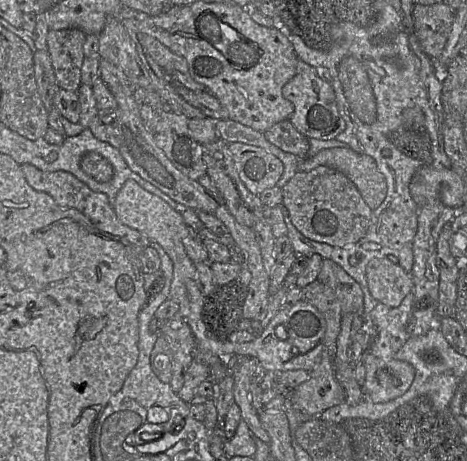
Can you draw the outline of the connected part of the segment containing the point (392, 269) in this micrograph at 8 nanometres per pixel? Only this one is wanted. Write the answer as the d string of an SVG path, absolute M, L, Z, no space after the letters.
M387 257L370 260L366 278L373 299L391 308L398 307L414 286L411 274Z

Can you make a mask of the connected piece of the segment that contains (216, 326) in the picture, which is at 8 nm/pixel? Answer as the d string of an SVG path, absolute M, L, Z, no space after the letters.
M239 276L228 283L215 286L215 288L204 297L201 309L201 319L207 330L218 341L229 341L229 336L237 330L238 324L243 319L243 308L248 295L248 286L241 283Z

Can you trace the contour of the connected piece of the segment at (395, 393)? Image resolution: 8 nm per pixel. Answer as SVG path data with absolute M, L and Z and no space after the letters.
M366 352L364 396L374 403L385 403L402 396L415 376L411 364L397 360L382 360Z

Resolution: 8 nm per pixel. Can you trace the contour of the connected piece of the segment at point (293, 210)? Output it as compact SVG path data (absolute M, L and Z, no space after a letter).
M322 165L310 171L297 171L282 187L282 194L282 205L287 209L293 225L310 240L343 247L358 242L369 228L372 210L363 200L355 184L334 168Z

